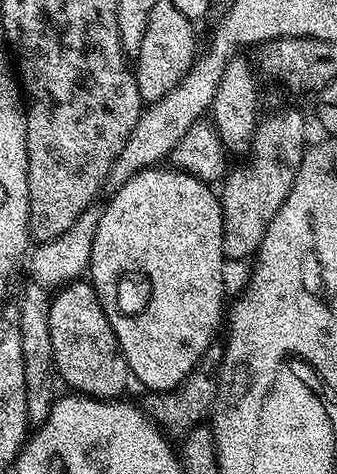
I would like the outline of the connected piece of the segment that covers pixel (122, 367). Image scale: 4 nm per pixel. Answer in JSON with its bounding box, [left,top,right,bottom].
[48,280,130,399]

